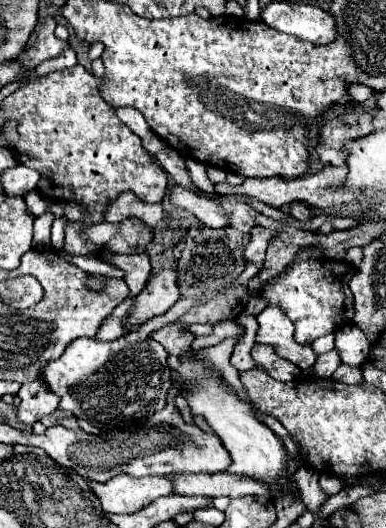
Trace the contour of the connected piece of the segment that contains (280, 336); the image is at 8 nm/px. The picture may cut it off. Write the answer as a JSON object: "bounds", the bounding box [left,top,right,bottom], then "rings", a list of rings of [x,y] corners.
{"bounds":[257,306,317,370],"rings":[[[269,306],[269,308],[265,308],[265,310],[257,316],[257,320],[259,320],[257,344],[271,346],[281,358],[297,364],[301,370],[307,370],[307,368],[311,368],[311,366],[315,364],[317,358],[315,358],[315,352],[311,350],[311,346],[299,346],[299,344],[293,340],[293,336],[295,336],[295,330],[293,330],[293,328],[295,328],[295,326],[293,326],[293,322],[287,318],[287,314],[283,314],[279,308]]]}

